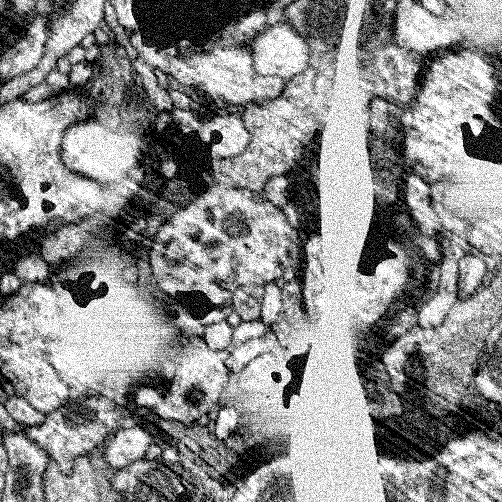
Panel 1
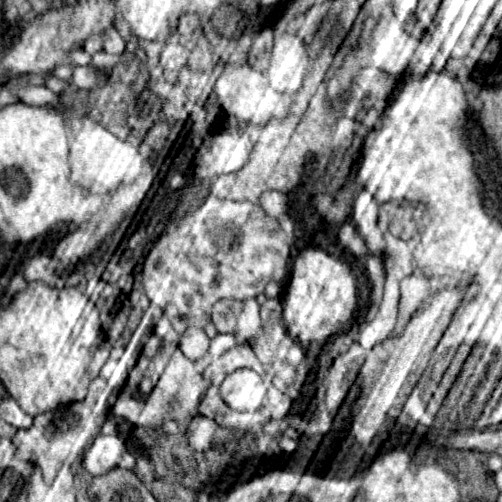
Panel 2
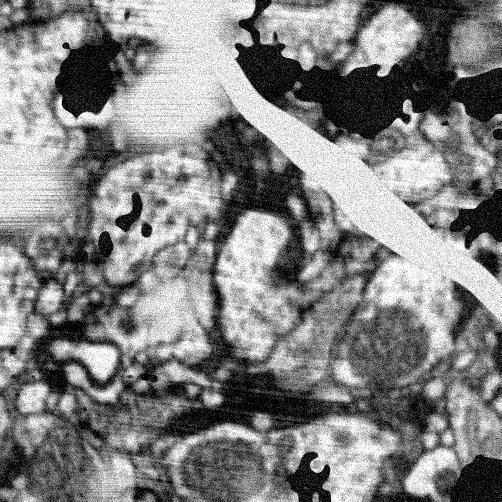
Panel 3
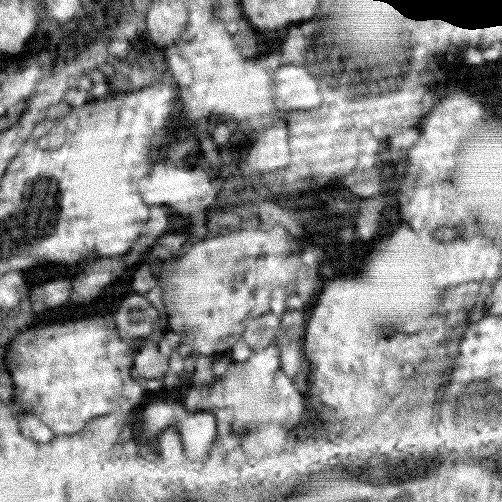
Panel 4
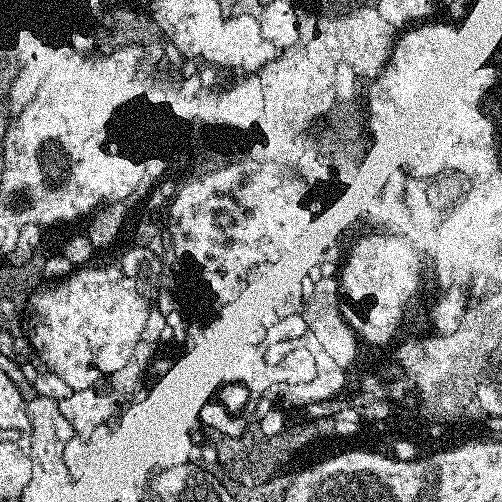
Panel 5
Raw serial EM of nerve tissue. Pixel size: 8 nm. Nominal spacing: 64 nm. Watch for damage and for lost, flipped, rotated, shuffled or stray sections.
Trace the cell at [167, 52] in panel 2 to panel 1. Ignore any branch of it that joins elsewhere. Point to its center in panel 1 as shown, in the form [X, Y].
[223, 73]

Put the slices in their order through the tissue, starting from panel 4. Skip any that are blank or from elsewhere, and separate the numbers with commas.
4, 3, 5, 1, 2

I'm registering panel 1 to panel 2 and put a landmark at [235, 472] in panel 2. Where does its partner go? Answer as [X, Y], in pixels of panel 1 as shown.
[247, 458]

